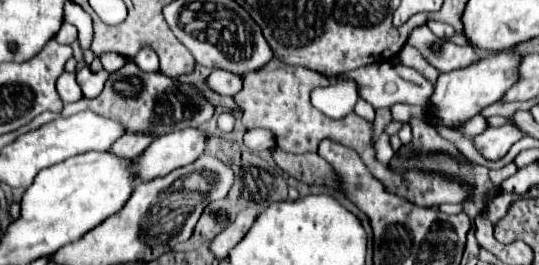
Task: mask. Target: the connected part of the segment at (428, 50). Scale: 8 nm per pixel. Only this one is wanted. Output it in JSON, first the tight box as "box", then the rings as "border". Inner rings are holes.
{"box":[408,26,482,72],"border":[[[428,26],[414,28],[408,36],[408,44],[416,48],[438,72],[464,68],[482,58],[482,52],[478,56],[472,46],[456,46],[454,42],[434,36]]]}

